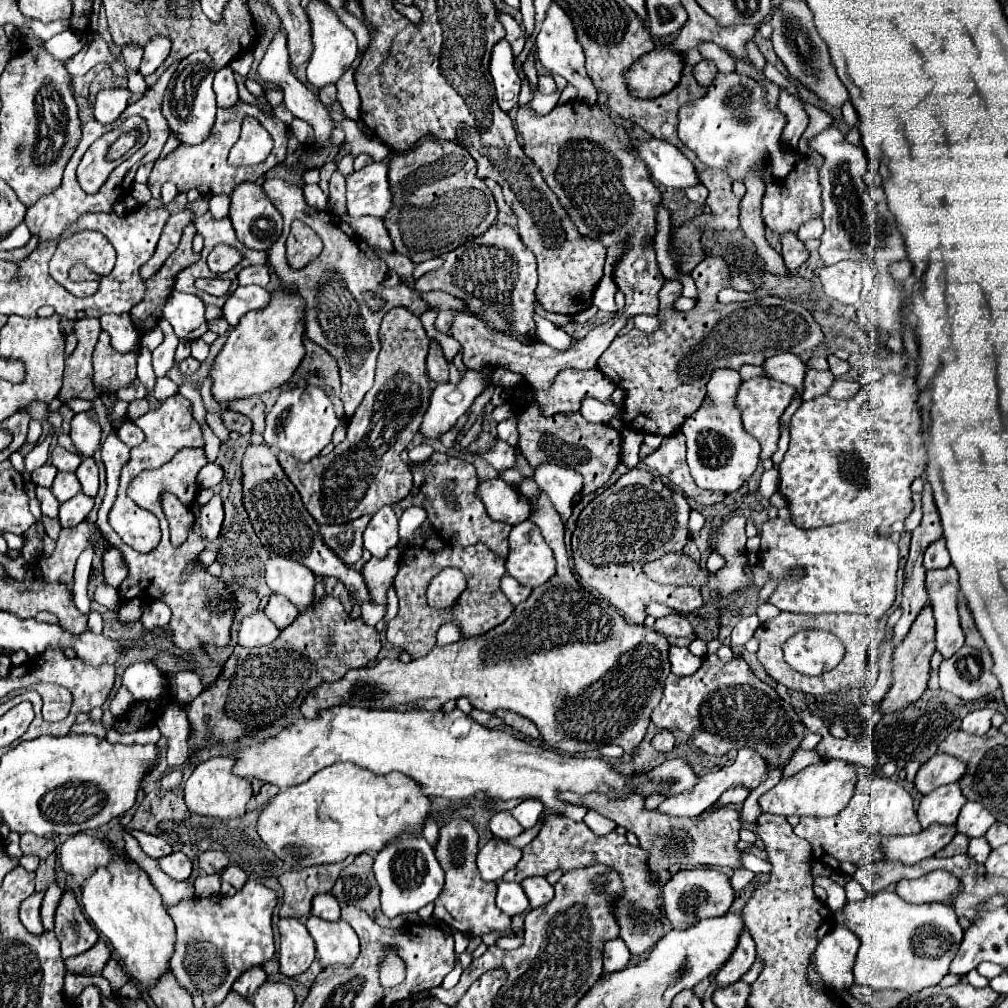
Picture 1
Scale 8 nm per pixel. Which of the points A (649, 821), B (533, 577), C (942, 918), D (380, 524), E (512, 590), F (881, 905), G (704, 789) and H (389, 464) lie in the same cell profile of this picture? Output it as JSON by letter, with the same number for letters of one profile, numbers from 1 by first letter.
{"A":1,"B":2,"C":3,"D":4,"E":5,"F":3,"G":6,"H":7}

